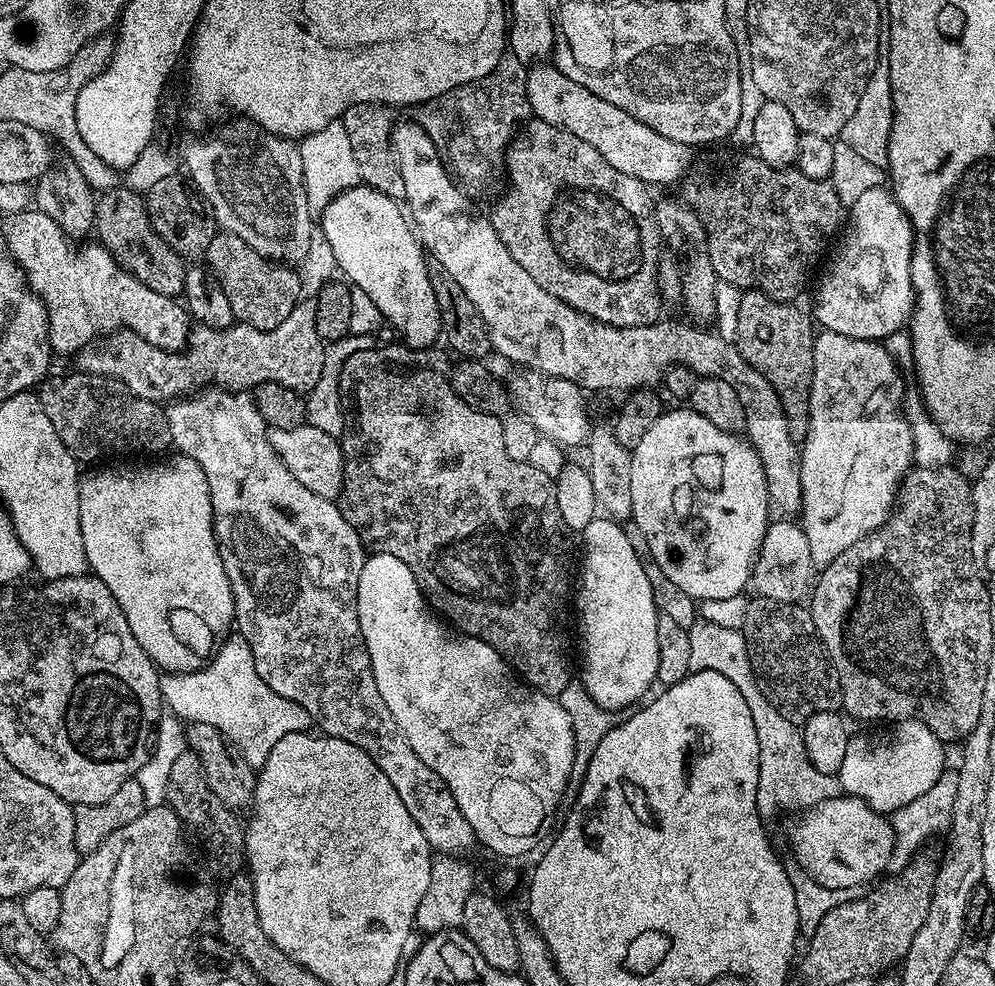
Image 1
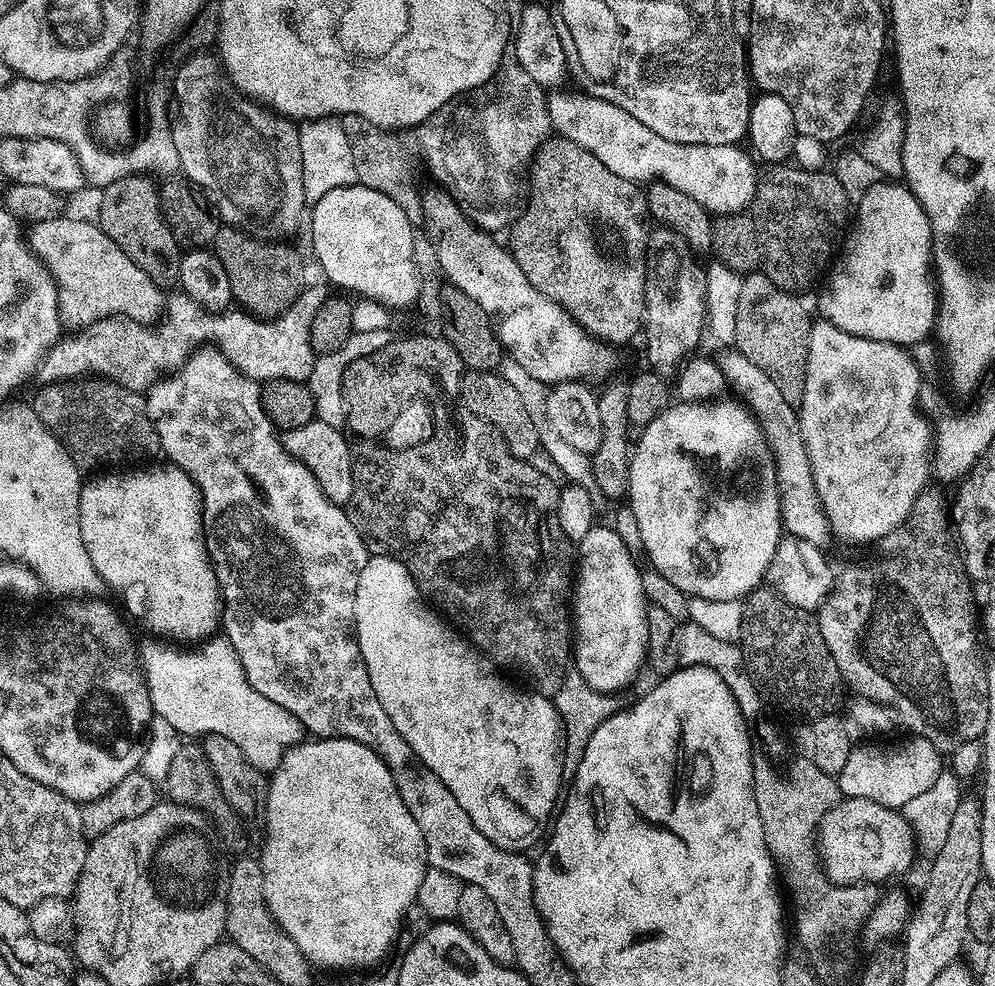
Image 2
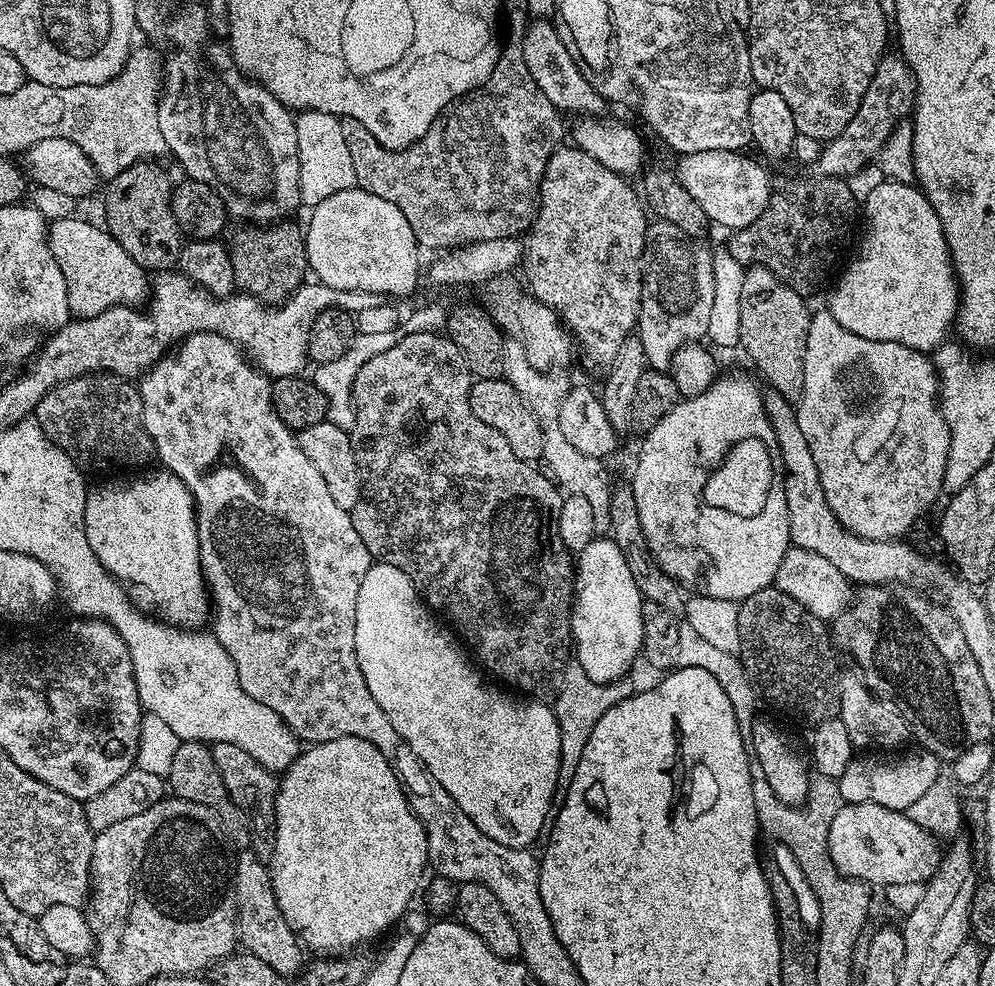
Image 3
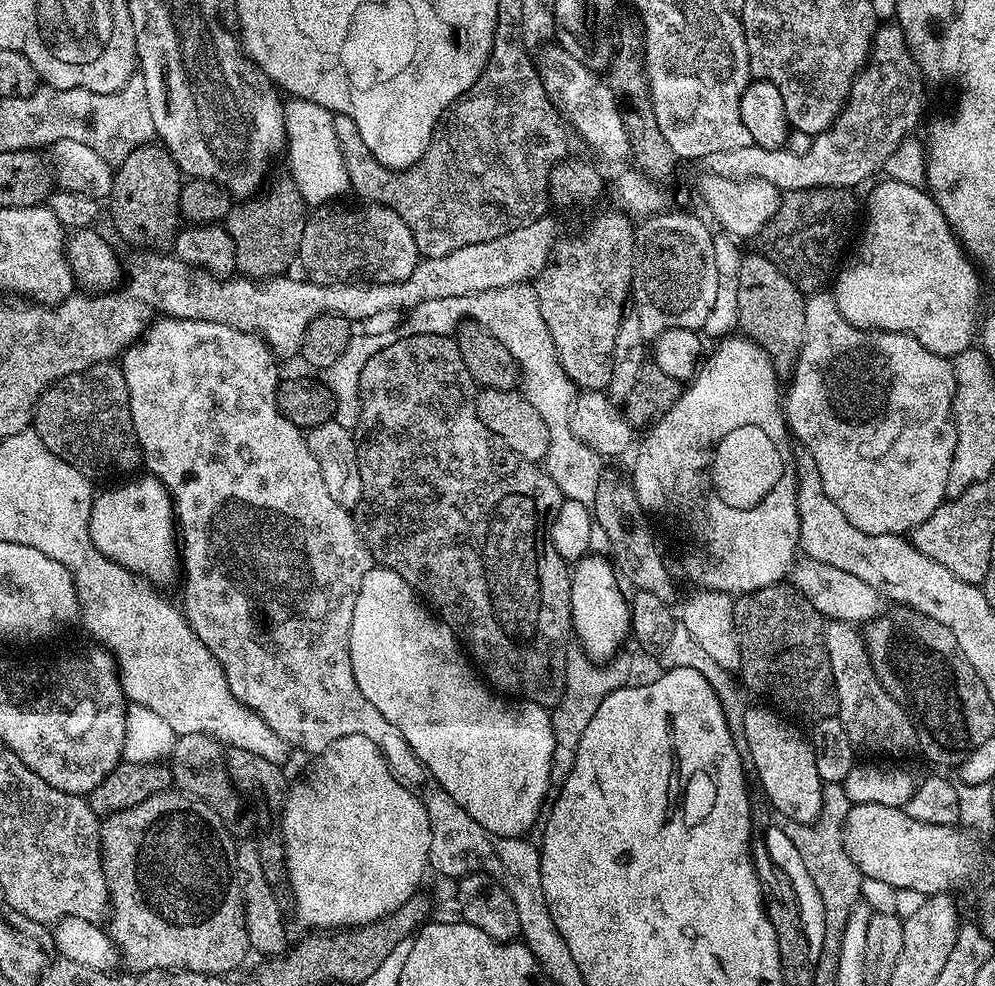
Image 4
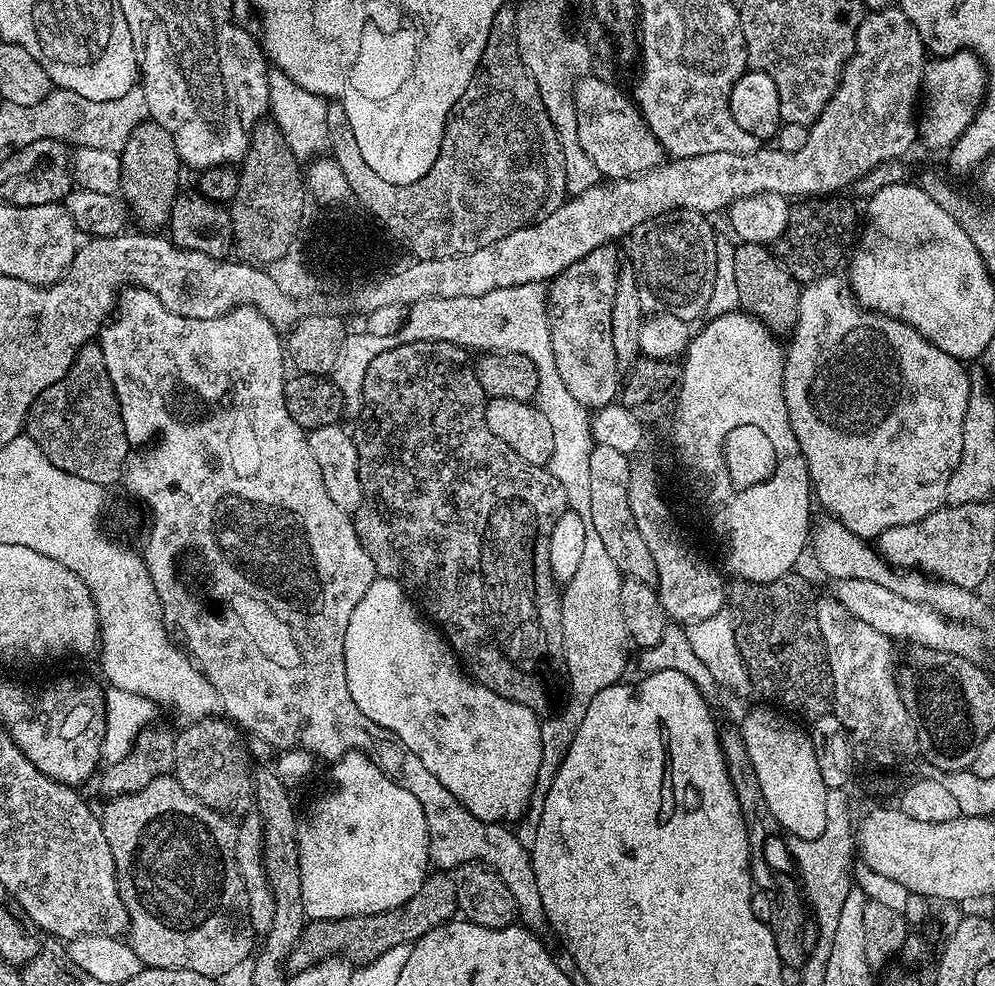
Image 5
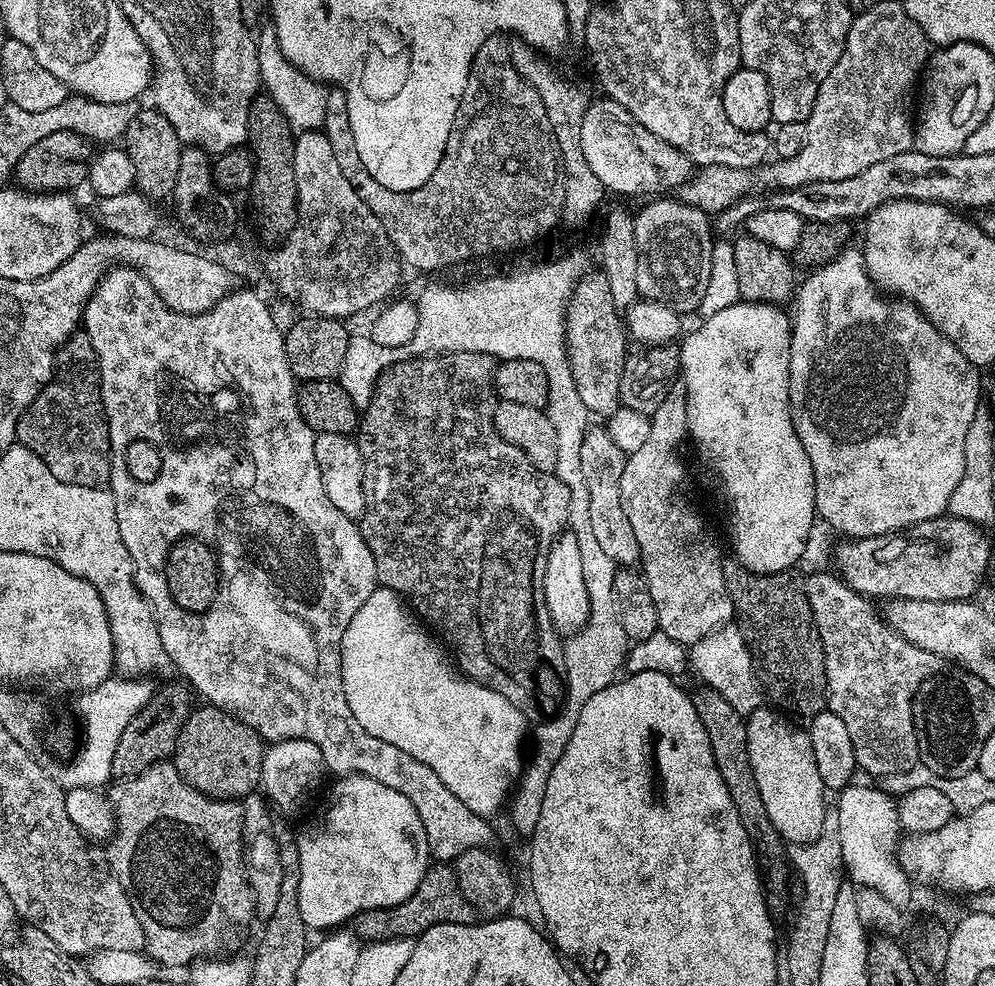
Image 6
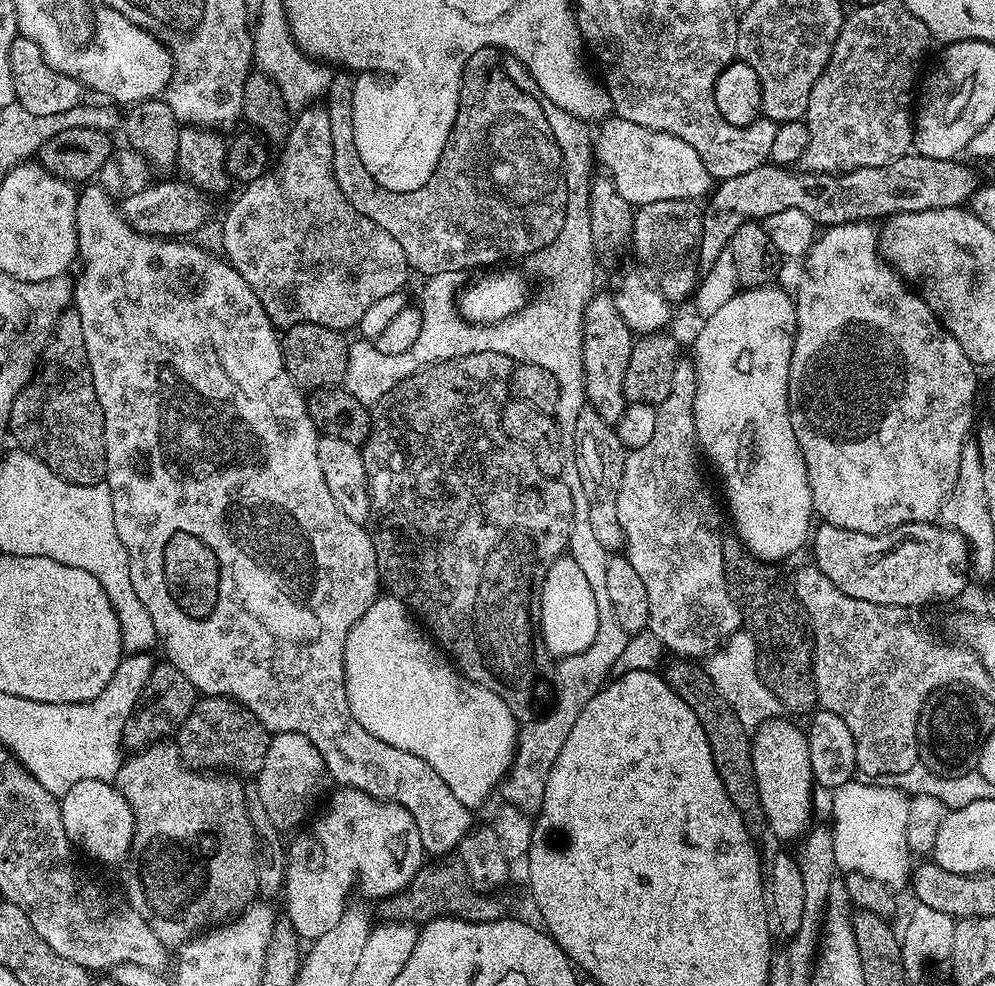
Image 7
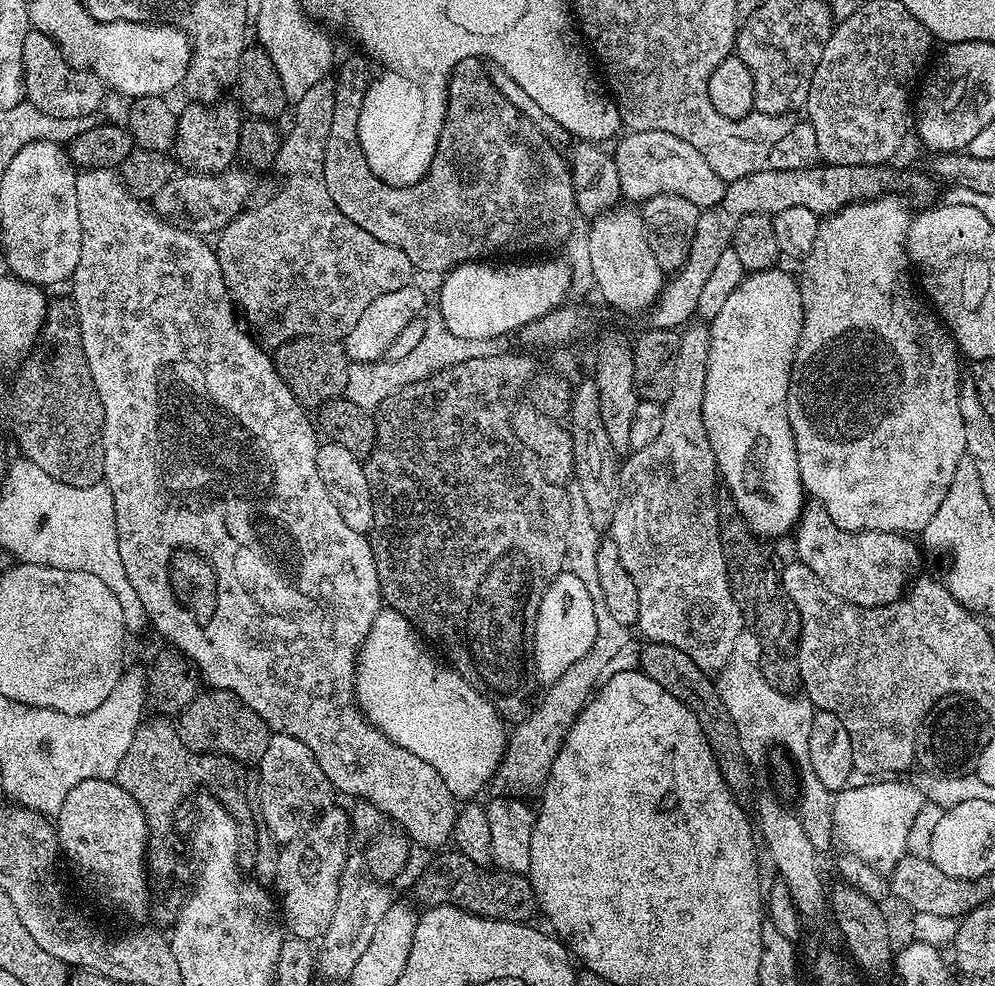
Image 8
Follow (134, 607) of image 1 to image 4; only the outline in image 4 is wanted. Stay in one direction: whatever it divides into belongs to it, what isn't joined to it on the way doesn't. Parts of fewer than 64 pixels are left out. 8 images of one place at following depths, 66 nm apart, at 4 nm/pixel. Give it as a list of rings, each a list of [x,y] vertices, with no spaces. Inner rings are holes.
[[[144,474],[141,480],[132,480],[129,484],[124,484],[121,488],[108,488],[105,492],[97,491],[92,501],[92,509],[90,510],[90,538],[92,539],[92,546],[100,551],[103,556],[106,556],[118,562],[122,567],[128,568],[130,571],[136,573],[137,577],[147,578],[157,586],[165,586],[172,579],[177,579],[178,576],[178,521],[172,506],[172,495],[167,492],[164,485],[160,483],[154,476]]]

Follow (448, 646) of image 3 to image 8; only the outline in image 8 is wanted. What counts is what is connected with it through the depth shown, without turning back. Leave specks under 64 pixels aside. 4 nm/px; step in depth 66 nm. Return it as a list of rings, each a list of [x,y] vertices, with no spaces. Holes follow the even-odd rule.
[[[381,607],[364,639],[363,647],[360,648],[356,668],[356,700],[369,724],[373,724],[395,744],[402,746],[402,750],[410,750],[410,754],[422,758],[422,762],[430,762],[430,766],[438,770],[442,782],[446,782],[453,796],[476,798],[483,788],[487,789],[491,785],[492,777],[496,775],[504,757],[505,721],[479,690],[464,681],[425,643],[421,633],[412,627],[406,617],[393,608]]]

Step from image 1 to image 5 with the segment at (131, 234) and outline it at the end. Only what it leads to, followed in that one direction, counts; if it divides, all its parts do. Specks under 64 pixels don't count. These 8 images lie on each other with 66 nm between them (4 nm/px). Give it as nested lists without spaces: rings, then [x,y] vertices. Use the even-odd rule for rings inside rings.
[[[150,118],[138,125],[130,134],[126,146],[119,152],[122,178],[120,192],[129,213],[141,229],[160,230],[168,223],[174,210],[176,197],[182,191],[180,168],[182,161],[174,146],[174,138]]]

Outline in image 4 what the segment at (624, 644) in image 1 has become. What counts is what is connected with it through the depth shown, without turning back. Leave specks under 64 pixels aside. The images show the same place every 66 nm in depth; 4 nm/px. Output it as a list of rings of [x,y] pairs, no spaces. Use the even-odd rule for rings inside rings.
[[[589,554],[575,561],[572,578],[572,629],[580,638],[579,647],[591,660],[608,662],[621,651],[624,639],[629,639],[632,609],[629,597],[620,589],[621,577],[613,561],[600,554]]]

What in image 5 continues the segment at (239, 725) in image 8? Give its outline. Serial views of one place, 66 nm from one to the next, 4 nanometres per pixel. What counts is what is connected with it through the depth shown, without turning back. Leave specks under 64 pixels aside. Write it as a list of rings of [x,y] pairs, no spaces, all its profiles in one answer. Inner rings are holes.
[[[216,714],[207,716],[205,720],[185,723],[183,727],[176,732],[174,750],[177,782],[215,812],[223,812],[229,818],[249,815],[256,802],[256,782],[253,757],[246,740],[244,744],[241,729],[231,720]]]

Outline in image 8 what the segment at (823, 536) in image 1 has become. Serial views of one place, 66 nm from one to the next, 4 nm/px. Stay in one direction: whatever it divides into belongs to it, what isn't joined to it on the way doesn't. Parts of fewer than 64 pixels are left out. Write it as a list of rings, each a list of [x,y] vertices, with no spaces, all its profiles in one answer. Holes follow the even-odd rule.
[[[885,194],[875,200],[861,200],[838,210],[833,216],[823,217],[818,226],[818,238],[814,238],[814,247],[802,261],[804,269],[798,272],[800,293],[804,299],[804,325],[788,387],[788,417],[798,456],[798,474],[805,493],[815,503],[822,505],[839,528],[851,532],[923,533],[930,518],[938,514],[938,506],[942,506],[942,498],[946,498],[946,490],[950,490],[950,478],[954,478],[954,470],[958,470],[958,462],[967,450],[961,407],[958,406],[962,381],[961,357],[956,341],[944,327],[939,315],[918,295],[908,259],[908,231],[913,213],[908,212],[907,206],[899,200],[901,197],[896,196]]]

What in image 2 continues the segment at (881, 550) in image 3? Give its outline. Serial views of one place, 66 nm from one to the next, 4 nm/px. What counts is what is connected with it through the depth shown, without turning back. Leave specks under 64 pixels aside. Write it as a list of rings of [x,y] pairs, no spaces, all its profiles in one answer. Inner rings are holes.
[[[724,350],[721,352],[724,353],[721,356],[717,355],[715,361],[716,365],[722,370],[724,383],[731,391],[733,388],[740,395],[737,396],[739,403],[743,404],[758,422],[758,426],[770,446],[770,454],[776,463],[778,494],[780,495],[780,522],[783,531],[787,535],[797,536],[811,544],[827,545],[827,540],[830,540],[830,522],[822,510],[822,504],[814,486],[814,470],[810,466],[810,454],[806,454],[806,442],[800,433],[800,418],[797,405],[786,402],[782,390],[778,390],[776,383],[770,379],[770,374],[766,374],[766,370],[754,366],[754,362],[750,362],[750,358],[746,358],[746,354],[735,350]]]

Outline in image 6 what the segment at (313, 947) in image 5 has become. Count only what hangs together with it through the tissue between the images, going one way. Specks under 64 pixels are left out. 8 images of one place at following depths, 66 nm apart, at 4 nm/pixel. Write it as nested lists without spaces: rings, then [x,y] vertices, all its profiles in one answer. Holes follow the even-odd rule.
[[[436,862],[429,867],[422,878],[418,890],[406,898],[406,902],[398,902],[398,906],[375,908],[360,912],[354,918],[354,931],[361,941],[393,940],[403,936],[415,938],[421,936],[430,926],[439,924],[475,924],[478,913],[474,906],[462,894],[458,884],[455,867],[444,862]]]

